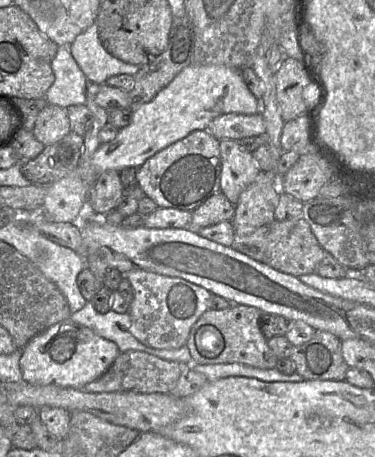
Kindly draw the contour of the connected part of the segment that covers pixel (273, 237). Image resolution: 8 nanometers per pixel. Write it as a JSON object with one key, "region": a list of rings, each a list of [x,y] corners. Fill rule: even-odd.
{"region":[[[300,219],[273,221],[269,225],[263,263],[273,269],[295,277],[315,273],[326,251],[319,245],[308,223]]]}

